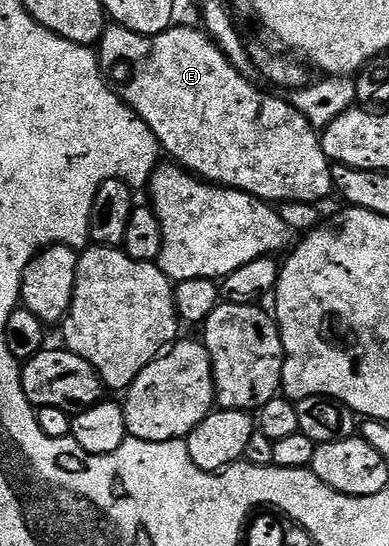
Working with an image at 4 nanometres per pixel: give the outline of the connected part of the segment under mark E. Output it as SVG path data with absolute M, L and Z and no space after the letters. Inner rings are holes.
M117 25L107 26L102 35L102 42L97 44L96 54L98 62L102 65L102 74L105 75L107 83L113 87L114 92L128 104L135 113L142 118L156 133L158 142L162 144L163 152L173 162L180 167L185 167L191 175L198 176L199 179L208 183L217 183L220 187L231 187L237 191L243 191L249 195L255 195L257 199L264 199L271 205L281 205L284 203L313 203L321 204L321 199L326 199L334 191L334 178L330 172L332 166L329 159L326 158L319 132L300 113L296 108L291 107L285 98L277 99L274 95L269 95L266 91L261 91L258 87L253 87L247 76L241 75L228 61L228 57L218 47L217 43L206 34L205 30L194 27L178 27L171 25L168 30L161 31L158 35L141 35L127 27Z

